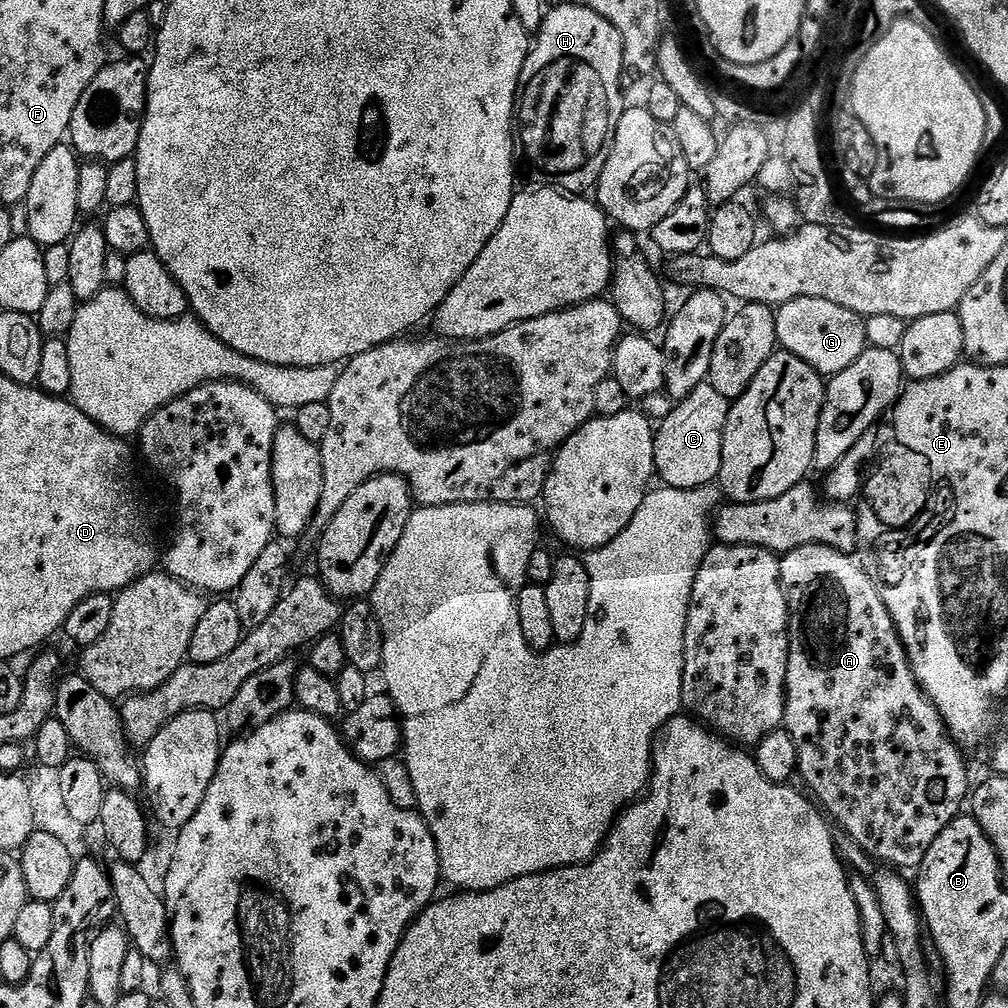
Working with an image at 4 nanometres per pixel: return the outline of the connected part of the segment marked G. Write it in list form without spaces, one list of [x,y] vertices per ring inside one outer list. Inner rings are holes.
[[[798,298],[779,305],[775,314],[779,347],[802,358],[802,362],[825,378],[837,376],[846,370],[846,366],[854,366],[864,349],[869,347],[865,317],[842,306],[834,306],[834,302],[822,298]]]

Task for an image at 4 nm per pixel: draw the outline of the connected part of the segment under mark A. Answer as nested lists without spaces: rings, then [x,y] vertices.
[[[807,544],[806,546],[798,546],[798,550],[790,550],[789,552],[783,553],[782,559],[780,561],[780,577],[784,582],[784,591],[788,593],[788,606],[790,609],[790,620],[794,628],[794,635],[792,636],[792,654],[788,658],[788,708],[784,711],[784,722],[783,727],[787,729],[787,732],[793,736],[793,740],[797,746],[797,762],[798,776],[799,779],[802,778],[808,783],[807,791],[811,793],[814,797],[815,803],[819,805],[821,809],[835,823],[838,825],[840,823],[840,828],[865,852],[868,856],[873,856],[876,860],[881,860],[881,865],[891,866],[896,870],[905,870],[904,868],[912,868],[911,870],[919,869],[922,858],[926,858],[926,850],[930,850],[930,846],[934,846],[934,838],[938,838],[938,834],[942,834],[942,830],[946,830],[946,826],[952,820],[956,819],[957,816],[961,815],[963,806],[965,807],[966,801],[970,796],[970,784],[968,788],[968,764],[964,761],[965,753],[962,751],[959,744],[953,740],[950,733],[948,733],[948,727],[944,725],[944,720],[938,714],[936,707],[932,705],[932,700],[923,690],[920,689],[919,684],[916,682],[916,676],[912,673],[912,664],[908,661],[908,655],[904,649],[904,643],[900,641],[900,634],[896,629],[896,623],[886,602],[882,598],[880,593],[880,587],[877,586],[876,581],[872,579],[872,575],[868,573],[867,567],[859,559],[856,561],[857,557],[855,555],[849,554],[847,552],[839,552],[837,548],[831,548],[825,544]]]

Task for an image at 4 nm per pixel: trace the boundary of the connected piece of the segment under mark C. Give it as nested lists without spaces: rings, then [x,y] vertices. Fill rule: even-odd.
[[[707,382],[694,394],[675,405],[676,409],[655,429],[655,475],[670,488],[707,488],[720,475],[724,427],[728,421],[730,402]]]

